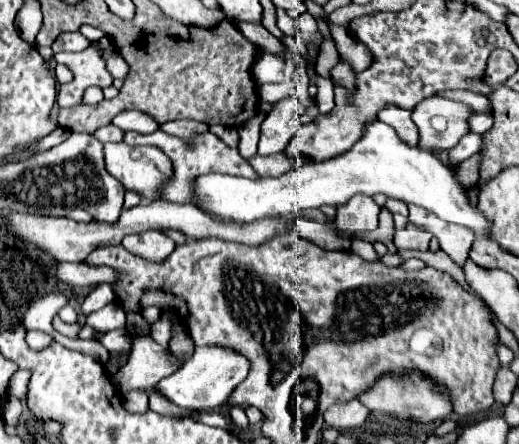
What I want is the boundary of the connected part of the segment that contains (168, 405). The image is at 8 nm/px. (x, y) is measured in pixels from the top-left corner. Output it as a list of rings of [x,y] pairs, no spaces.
[[[150,389],[150,409],[160,413],[160,415],[178,415],[178,417],[186,417],[190,415],[192,411],[186,411],[186,409],[180,409],[178,405],[172,405],[172,401],[168,401],[166,397],[160,397],[160,393],[156,393],[154,389]]]

